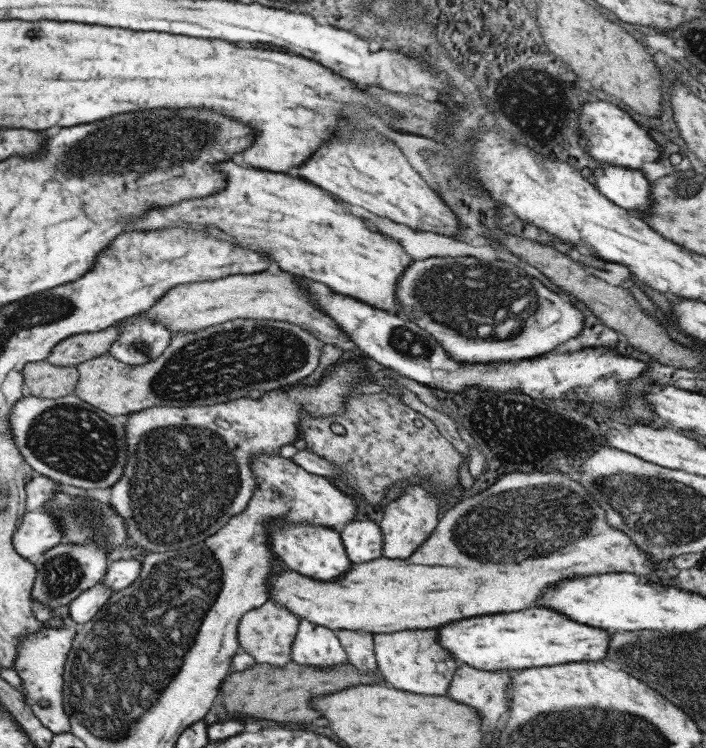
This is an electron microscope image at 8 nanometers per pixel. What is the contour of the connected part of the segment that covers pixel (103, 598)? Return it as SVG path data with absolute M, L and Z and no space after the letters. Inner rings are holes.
M102 582L85 590L80 596L77 596L69 605L70 618L78 622L78 626L88 622L101 608L110 597L116 593L116 590L104 586Z

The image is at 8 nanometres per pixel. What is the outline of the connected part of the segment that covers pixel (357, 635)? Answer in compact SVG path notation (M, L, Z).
M334 630L346 654L347 662L358 668L360 674L368 674L377 668L374 656L374 633L352 630Z

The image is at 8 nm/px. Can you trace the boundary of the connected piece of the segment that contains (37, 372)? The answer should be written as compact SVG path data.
M39 361L24 366L23 386L30 395L60 398L73 394L78 376L77 367L56 367Z

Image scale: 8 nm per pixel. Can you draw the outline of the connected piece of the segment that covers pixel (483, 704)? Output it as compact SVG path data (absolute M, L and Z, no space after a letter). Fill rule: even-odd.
M462 663L456 669L450 688L445 695L452 698L454 702L460 702L460 704L476 710L482 718L482 730L492 732L496 728L496 722L500 720L500 716L508 711L510 698L508 696L504 698L504 694L510 685L512 685L512 672L508 670L478 670L478 668L472 668L472 666Z

